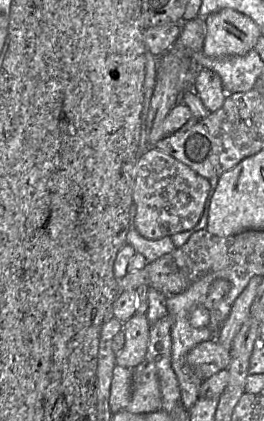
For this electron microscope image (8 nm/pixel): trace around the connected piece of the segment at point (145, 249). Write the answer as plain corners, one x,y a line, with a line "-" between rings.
132,202
129,210
129,232
127,235
127,243
130,244
136,253
142,254
148,262
152,262
161,256
172,252
176,246
172,242
171,237
162,237
159,239
148,239
143,237
136,229
135,217
137,207

